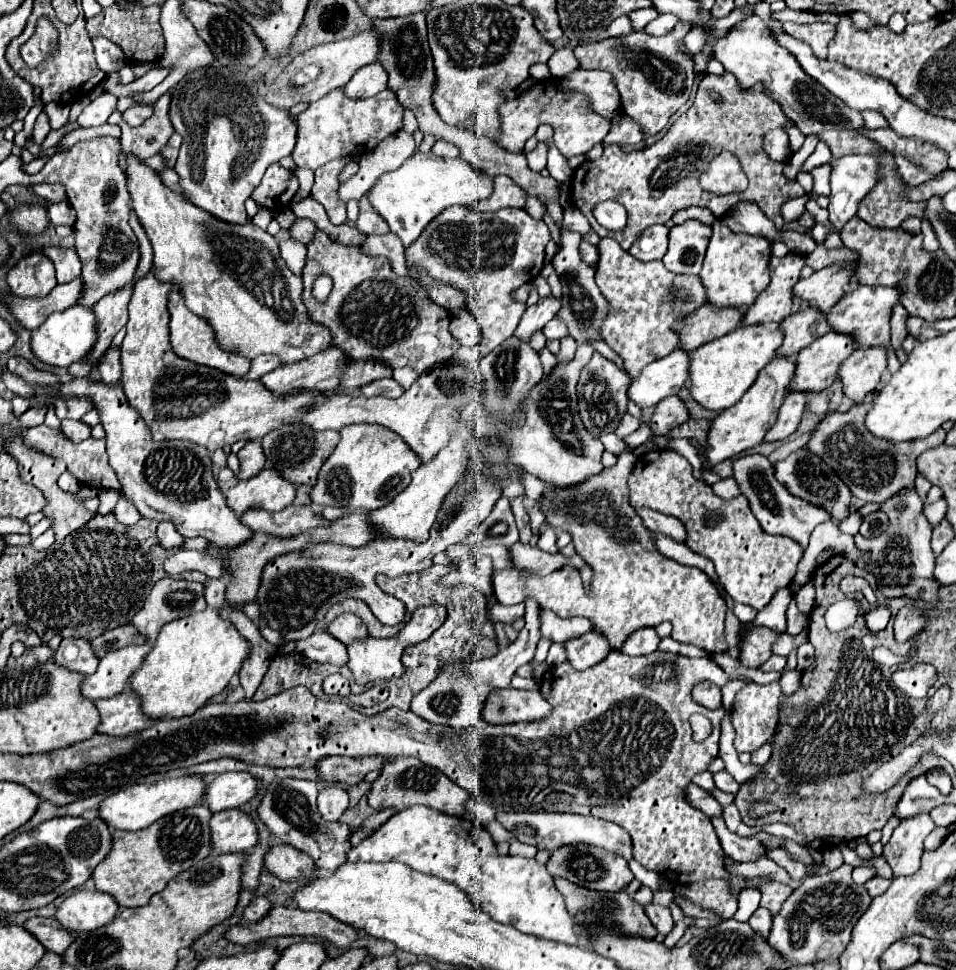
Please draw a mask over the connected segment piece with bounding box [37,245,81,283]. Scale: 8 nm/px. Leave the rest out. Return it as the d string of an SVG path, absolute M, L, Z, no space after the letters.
M43 247L43 249L37 249L37 253L49 257L55 265L55 273L57 273L57 283L67 283L67 281L73 281L81 275L81 261L79 261L79 255L77 251L71 247L71 249L65 249L65 247Z

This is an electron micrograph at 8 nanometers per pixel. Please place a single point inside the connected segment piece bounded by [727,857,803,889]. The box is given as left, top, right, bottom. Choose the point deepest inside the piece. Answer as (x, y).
(764, 867)

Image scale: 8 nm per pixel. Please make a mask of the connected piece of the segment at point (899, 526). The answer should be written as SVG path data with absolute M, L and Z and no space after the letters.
M907 487L903 491L899 491L897 495L889 497L887 501L881 503L883 513L889 517L889 527L875 539L861 539L855 541L857 549L861 553L869 555L869 563L863 557L859 557L855 561L855 565L867 573L871 573L877 579L877 587L885 597L885 603L877 605L875 609L867 611L865 617L865 625L871 633L883 631L887 626L891 611L887 601L893 597L911 597L911 599L921 599L925 603L935 603L935 593L937 593L937 585L935 579L931 577L931 567L935 567L935 555L931 551L931 525L923 513L923 501L917 495L915 487Z

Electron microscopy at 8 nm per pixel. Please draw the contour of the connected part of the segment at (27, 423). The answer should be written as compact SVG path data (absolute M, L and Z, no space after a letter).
M31 407L29 411L25 411L25 413L19 417L19 423L21 423L23 427L37 427L37 425L43 423L45 413L47 413L47 407Z

